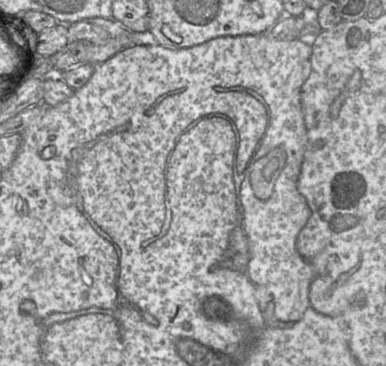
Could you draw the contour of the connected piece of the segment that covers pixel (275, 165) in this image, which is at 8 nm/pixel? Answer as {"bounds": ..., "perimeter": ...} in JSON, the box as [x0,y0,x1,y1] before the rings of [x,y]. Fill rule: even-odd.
{"bounds":[247,148,284,200],"perimeter":[[[278,148],[252,158],[247,167],[247,176],[253,193],[260,200],[271,197],[283,163],[284,155]]]}

